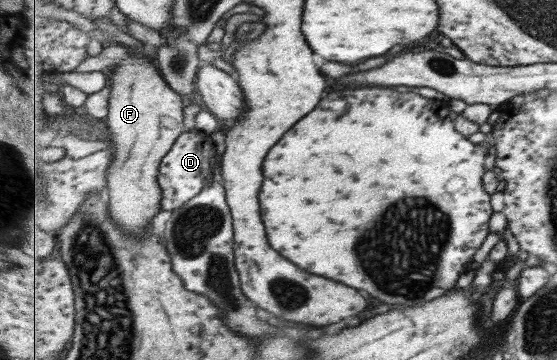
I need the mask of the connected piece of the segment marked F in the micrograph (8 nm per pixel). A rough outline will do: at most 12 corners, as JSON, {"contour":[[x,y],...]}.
{"contour":[[153,56],[108,70],[108,211],[128,235],[162,209],[183,97]]}

